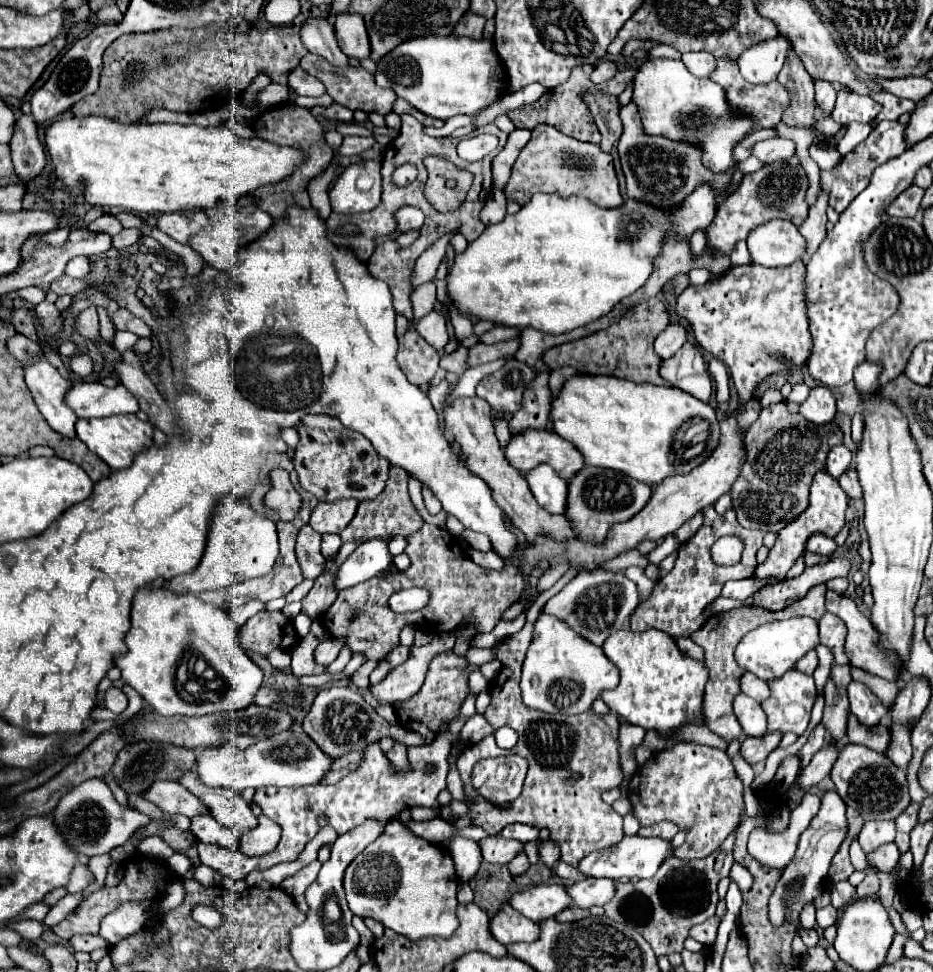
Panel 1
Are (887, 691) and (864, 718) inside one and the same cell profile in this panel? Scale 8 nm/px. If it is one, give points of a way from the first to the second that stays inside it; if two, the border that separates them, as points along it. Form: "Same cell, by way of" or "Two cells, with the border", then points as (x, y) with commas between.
Two cells, with the border (852, 680), (862, 682), (865, 686), (868, 686), (869, 690), (881, 699), (884, 707), (888, 707)

